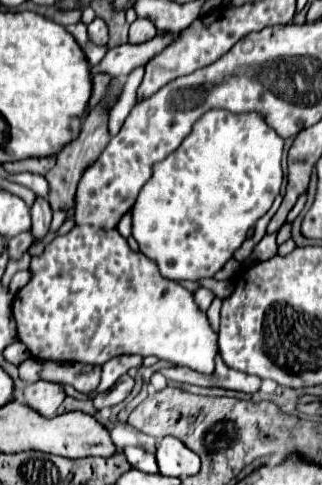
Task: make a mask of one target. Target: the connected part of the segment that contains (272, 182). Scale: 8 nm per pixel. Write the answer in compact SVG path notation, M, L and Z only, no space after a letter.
M226 109L204 113L180 147L152 167L152 177L132 207L132 237L138 241L140 253L158 265L164 279L176 283L214 277L246 241L248 229L272 207L280 193L282 147L284 139L276 135L262 113L250 111L236 115Z

